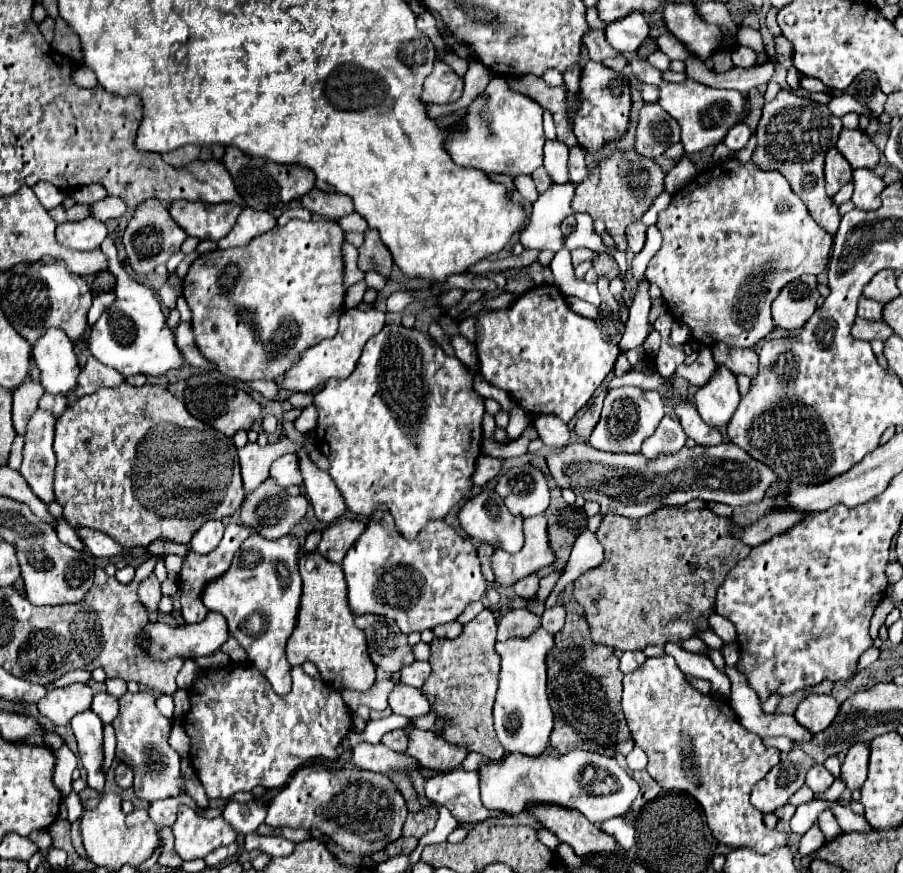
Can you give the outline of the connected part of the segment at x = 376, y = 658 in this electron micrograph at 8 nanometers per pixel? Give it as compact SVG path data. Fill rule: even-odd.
M362 615L356 617L356 625L366 635L368 655L372 663L382 667L386 673L396 673L404 665L416 661L412 655L412 647L406 641L406 635L392 619L380 615Z

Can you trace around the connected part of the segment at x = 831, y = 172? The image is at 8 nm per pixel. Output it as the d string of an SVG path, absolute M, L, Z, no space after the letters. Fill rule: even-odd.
M830 149L826 153L824 164L825 188L830 197L834 197L842 185L846 185L852 179L852 167L842 157L838 149Z

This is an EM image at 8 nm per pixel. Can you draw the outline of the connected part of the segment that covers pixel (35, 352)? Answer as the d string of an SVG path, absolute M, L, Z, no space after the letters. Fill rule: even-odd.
M50 327L32 345L32 357L40 369L40 381L48 393L68 395L76 387L80 367L74 355L74 345L62 329Z

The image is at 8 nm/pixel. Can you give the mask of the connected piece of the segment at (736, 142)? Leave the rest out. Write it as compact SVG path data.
M738 123L738 125L734 125L734 127L726 133L724 143L726 143L728 149L740 151L740 149L748 143L748 139L750 139L750 127L748 127L746 123Z

